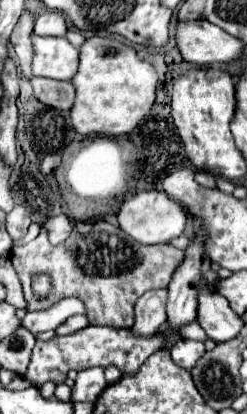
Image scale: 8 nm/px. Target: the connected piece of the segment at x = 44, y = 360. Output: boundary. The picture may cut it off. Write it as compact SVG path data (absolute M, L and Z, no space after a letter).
M88 325L86 329L80 329L72 335L55 335L50 341L36 341L32 349L32 359L28 365L26 377L38 385L46 381L56 381L62 383L68 375L70 369L86 369L94 365L116 365L122 375L134 377L134 373L140 371L142 363L158 351L166 341L160 337L150 337L150 339L138 339L130 333L130 329L116 329L114 327L98 327L98 325Z

